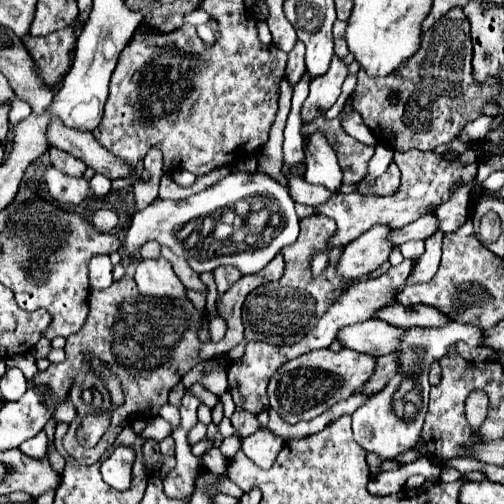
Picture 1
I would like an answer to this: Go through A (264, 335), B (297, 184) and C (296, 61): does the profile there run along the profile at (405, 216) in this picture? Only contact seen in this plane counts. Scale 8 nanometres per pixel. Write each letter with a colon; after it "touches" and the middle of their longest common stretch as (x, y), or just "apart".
A: touches (335, 230)
B: touches (326, 201)
C: apart

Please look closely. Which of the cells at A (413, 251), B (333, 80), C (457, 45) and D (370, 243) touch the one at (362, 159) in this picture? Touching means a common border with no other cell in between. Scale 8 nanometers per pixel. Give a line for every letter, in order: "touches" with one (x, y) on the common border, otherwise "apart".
A: apart
B: touches (313, 118)
C: touches (353, 101)
D: apart

